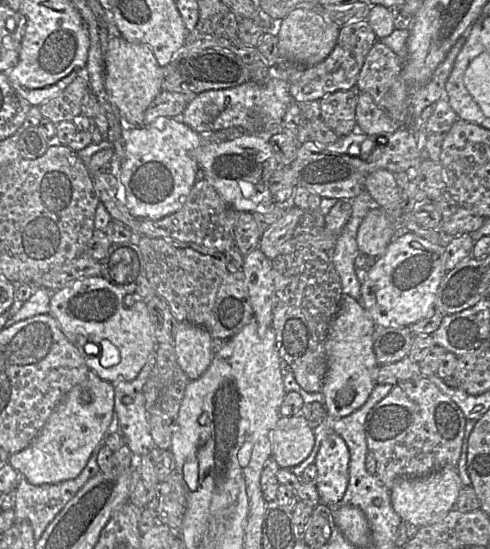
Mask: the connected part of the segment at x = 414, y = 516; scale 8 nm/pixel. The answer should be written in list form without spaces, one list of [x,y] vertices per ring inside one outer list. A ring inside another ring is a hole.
[[[446,466],[423,477],[398,479],[390,489],[391,504],[402,522],[420,528],[436,522],[455,508],[462,487],[457,468]]]

